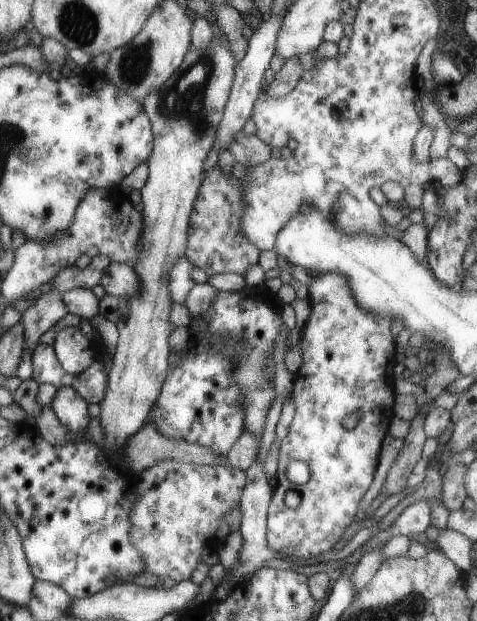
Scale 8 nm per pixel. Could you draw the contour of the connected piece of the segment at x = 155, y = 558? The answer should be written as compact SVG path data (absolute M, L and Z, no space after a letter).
M164 459L154 463L154 467L144 469L138 476L134 491L140 495L130 517L130 541L142 553L146 563L146 574L152 573L160 579L170 578L177 584L188 581L198 564L210 561L213 553L224 543L216 531L222 517L241 505L242 495L248 485L247 473L238 467L196 465L178 459Z

